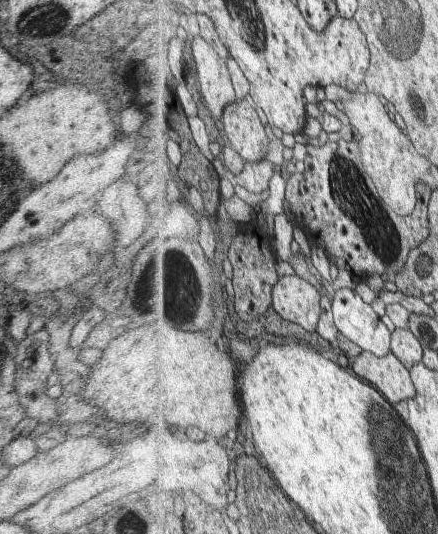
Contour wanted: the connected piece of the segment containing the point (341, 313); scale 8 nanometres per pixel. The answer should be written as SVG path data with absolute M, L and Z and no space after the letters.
M339 289L333 295L333 315L339 332L362 350L379 358L391 352L392 334L377 311L353 289Z

